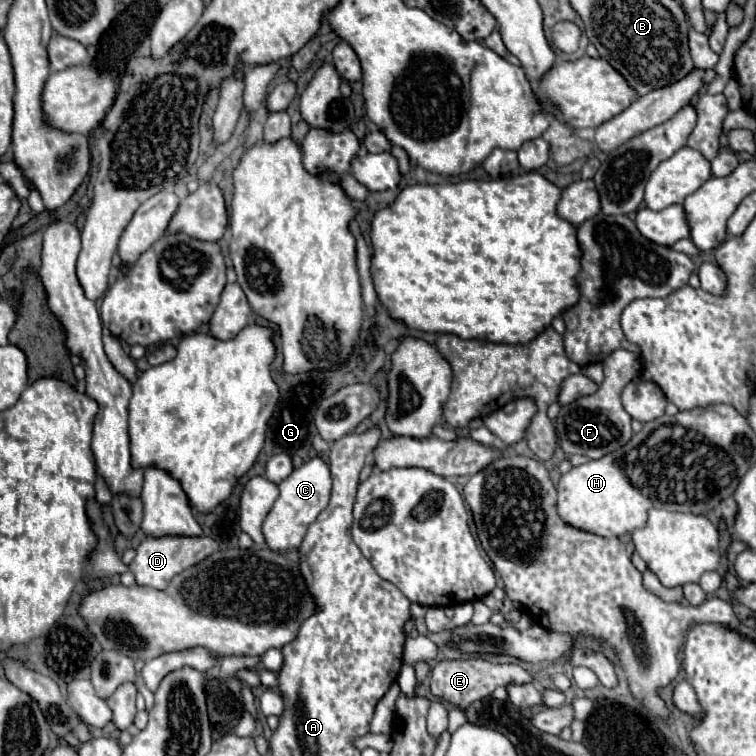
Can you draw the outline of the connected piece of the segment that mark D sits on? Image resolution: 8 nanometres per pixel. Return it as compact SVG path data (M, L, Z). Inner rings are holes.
M163 535L163 537L145 537L141 545L137 547L137 555L129 565L129 571L133 571L135 581L145 587L153 589L165 589L169 581L179 575L179 571L185 571L187 567L193 567L195 563L203 561L207 555L219 551L219 543L213 537L199 535L199 537L183 537L183 535Z

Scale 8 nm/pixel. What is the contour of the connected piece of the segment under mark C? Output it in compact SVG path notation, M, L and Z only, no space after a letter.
M317 455L305 461L299 469L295 469L283 483L279 483L279 497L263 521L263 535L267 547L273 551L297 549L303 541L307 527L317 519L317 515L327 507L331 497L331 471L329 465Z

